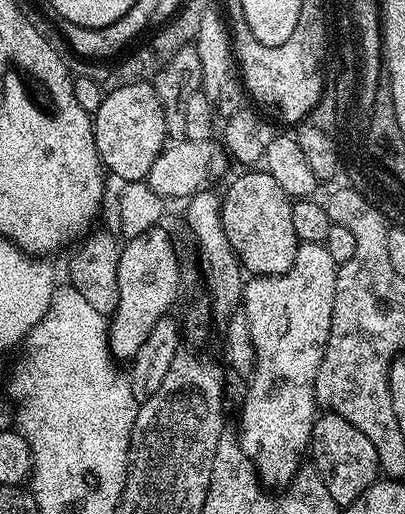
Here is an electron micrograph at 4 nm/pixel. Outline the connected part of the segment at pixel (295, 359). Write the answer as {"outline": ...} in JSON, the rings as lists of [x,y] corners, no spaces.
{"outline":[[[300,244],[294,254],[294,266],[286,270],[286,274],[277,276],[252,276],[244,285],[244,295],[242,297],[242,309],[249,319],[250,337],[253,338],[254,354],[256,363],[253,366],[250,379],[247,381],[248,393],[244,396],[244,409],[240,412],[240,432],[238,439],[240,449],[246,454],[246,458],[256,469],[256,479],[261,485],[268,490],[287,489],[288,483],[291,482],[300,471],[302,461],[309,451],[312,442],[312,423],[316,421],[318,415],[318,405],[316,402],[316,379],[318,378],[318,366],[322,366],[324,351],[330,338],[330,322],[332,321],[332,311],[334,310],[334,290],[336,289],[336,269],[337,265],[334,258],[330,258],[330,250],[326,250],[323,244]]]}

